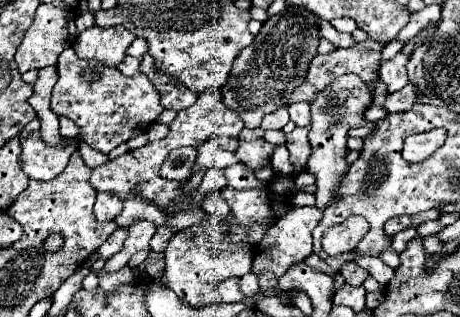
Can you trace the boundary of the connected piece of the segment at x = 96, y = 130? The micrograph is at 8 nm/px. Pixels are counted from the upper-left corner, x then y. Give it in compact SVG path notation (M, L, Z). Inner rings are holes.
M66 48L60 54L56 68L58 68L60 78L52 90L51 110L59 117L64 116L70 118L72 122L76 122L82 130L82 140L90 148L100 150L104 154L114 150L118 144L124 144L130 138L138 136L164 110L160 106L160 96L158 96L156 88L140 72L134 74L134 78L132 78L132 76L124 76L116 68L108 68L108 66L104 66L104 70L98 70L98 68L94 68L94 62L80 60L76 56L74 48ZM86 68L98 70L102 74L102 78L98 82L84 82L80 74Z

